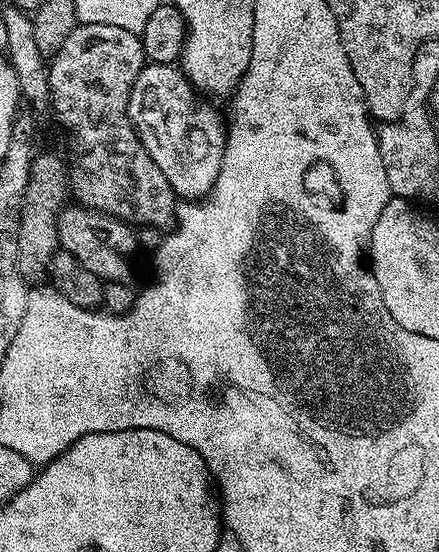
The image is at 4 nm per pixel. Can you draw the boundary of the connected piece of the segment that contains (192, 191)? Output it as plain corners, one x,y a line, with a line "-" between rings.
147,63
129,93
127,112
137,137
183,201
199,201
210,195
227,144
224,116
222,119
202,101
207,102
200,98
182,70
169,63

